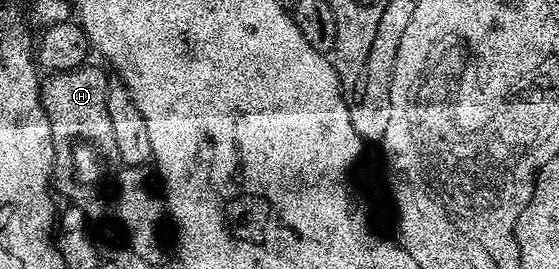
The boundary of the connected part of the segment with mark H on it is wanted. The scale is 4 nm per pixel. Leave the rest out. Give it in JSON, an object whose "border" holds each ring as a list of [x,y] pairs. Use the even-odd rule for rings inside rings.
{"border":[[[84,64],[75,70],[50,73],[42,79],[41,105],[51,124],[53,143],[58,146],[74,142],[89,143],[102,151],[115,149],[110,114],[107,111],[106,90],[110,79],[97,66]]]}

